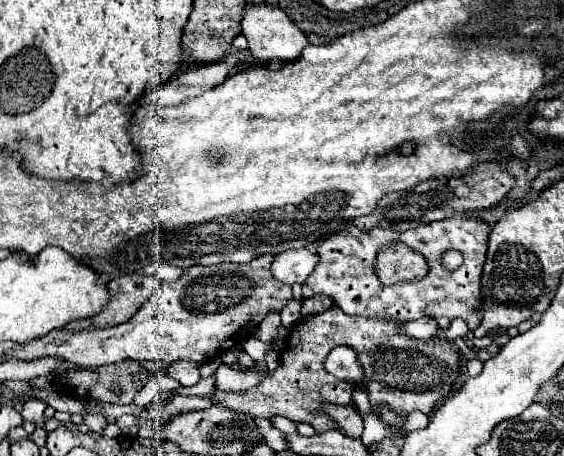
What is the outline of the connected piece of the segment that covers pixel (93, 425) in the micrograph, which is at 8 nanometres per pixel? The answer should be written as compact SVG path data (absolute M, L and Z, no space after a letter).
M91 409L85 411L83 423L85 423L91 431L97 431L97 433L101 433L101 431L109 425L109 421L107 421L105 415L101 415L101 413L91 413Z

